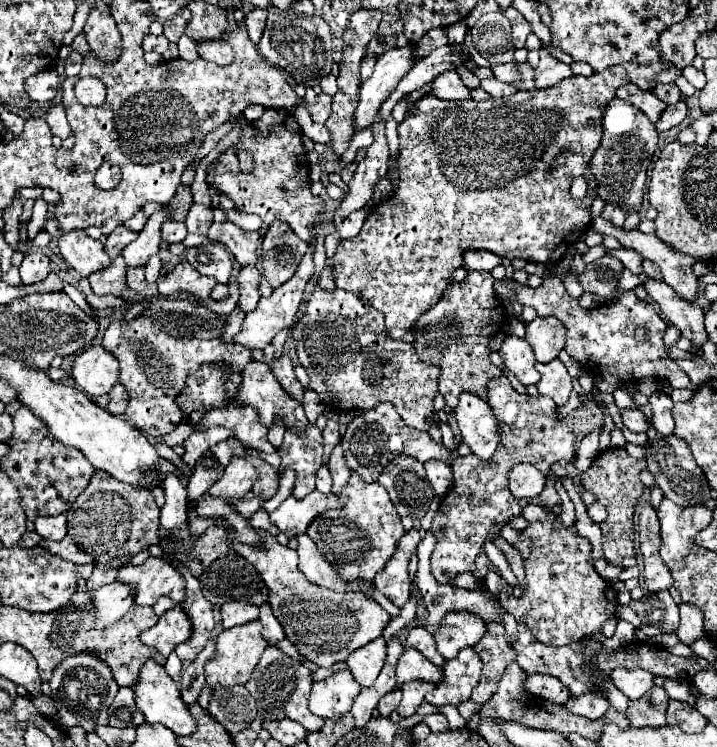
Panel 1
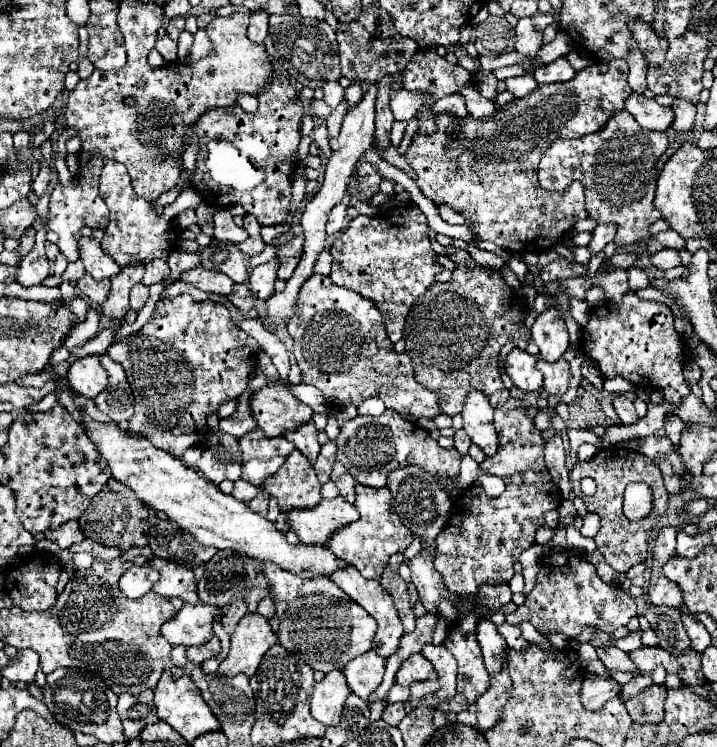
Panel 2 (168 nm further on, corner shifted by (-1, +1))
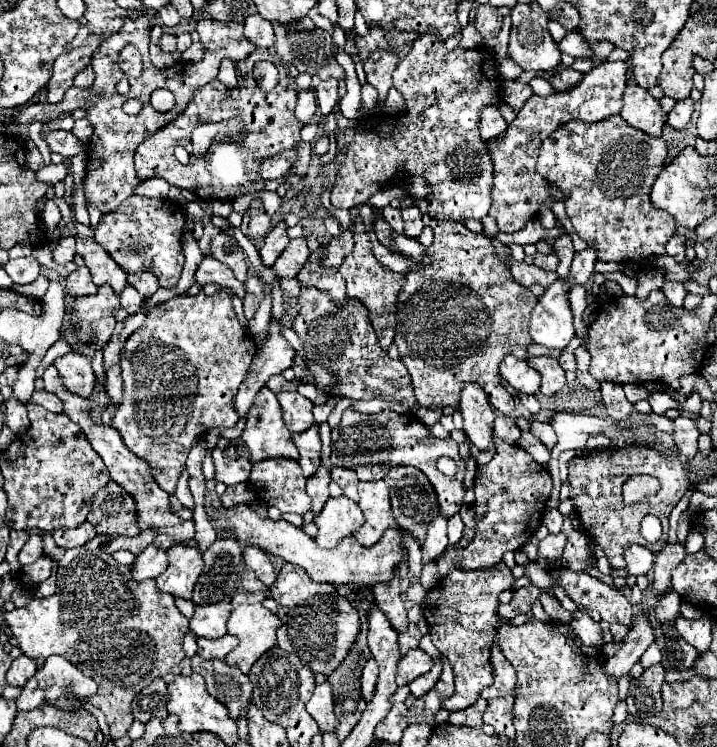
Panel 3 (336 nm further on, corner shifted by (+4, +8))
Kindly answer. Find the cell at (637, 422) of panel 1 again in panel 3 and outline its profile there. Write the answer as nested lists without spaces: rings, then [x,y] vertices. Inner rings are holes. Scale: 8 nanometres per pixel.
[[[603,381],[601,383],[601,397],[603,397],[603,405],[607,409],[607,415],[615,421],[625,421],[631,411],[633,411],[633,405],[627,401],[623,389],[619,383],[613,383],[613,381]]]

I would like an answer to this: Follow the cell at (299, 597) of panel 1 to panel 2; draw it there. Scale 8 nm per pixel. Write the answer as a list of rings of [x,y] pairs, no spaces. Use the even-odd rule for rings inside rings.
[[[270,562],[264,564],[264,578],[268,580],[276,614],[280,618],[280,646],[298,654],[308,666],[324,674],[344,670],[350,660],[370,650],[376,632],[374,618],[362,606],[354,604],[354,600],[350,600],[350,596],[346,596],[334,582],[328,578],[306,580]]]

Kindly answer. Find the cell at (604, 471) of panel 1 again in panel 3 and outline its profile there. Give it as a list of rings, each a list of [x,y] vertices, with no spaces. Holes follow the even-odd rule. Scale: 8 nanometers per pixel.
[[[605,447],[605,449],[593,449],[579,457],[573,457],[569,461],[569,483],[571,483],[571,499],[575,501],[575,511],[581,517],[585,533],[589,533],[599,543],[613,569],[623,569],[625,547],[637,543],[657,553],[661,547],[667,545],[667,531],[669,531],[667,517],[671,509],[679,503],[679,499],[685,495],[685,491],[689,489],[689,473],[685,471],[679,459],[669,459],[649,447],[623,447],[623,449]],[[633,473],[655,473],[655,475],[659,473],[659,479],[663,473],[663,487],[659,495],[647,499],[645,503],[637,507],[625,507],[621,499],[621,485]],[[645,515],[657,515],[661,519],[663,539],[659,539],[657,543],[645,541],[639,531],[639,523]]]

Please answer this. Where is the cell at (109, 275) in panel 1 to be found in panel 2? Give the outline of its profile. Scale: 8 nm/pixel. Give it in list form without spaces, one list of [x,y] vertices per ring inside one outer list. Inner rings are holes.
[[[84,274],[82,280],[78,280],[78,290],[84,298],[88,298],[90,302],[102,304],[102,300],[106,300],[108,292],[110,292],[110,282],[108,280],[94,280],[90,274]]]

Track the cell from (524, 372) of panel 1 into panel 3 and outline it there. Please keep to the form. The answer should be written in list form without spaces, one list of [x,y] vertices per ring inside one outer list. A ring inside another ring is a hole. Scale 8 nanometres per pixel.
[[[511,353],[505,355],[505,359],[499,365],[499,373],[511,387],[515,387],[521,393],[533,395],[539,391],[541,375],[533,367],[529,367],[525,359],[517,359]]]

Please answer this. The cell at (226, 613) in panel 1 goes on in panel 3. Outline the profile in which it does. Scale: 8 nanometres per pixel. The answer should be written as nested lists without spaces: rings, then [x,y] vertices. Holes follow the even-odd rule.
[[[245,547],[243,549],[243,561],[245,561],[245,567],[251,569],[259,581],[263,581],[267,587],[273,585],[277,573],[269,561],[269,555],[267,553],[261,553],[259,547]]]

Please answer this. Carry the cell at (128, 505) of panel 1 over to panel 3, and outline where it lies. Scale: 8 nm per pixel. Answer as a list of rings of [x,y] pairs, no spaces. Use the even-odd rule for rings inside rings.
[[[109,481],[101,491],[97,491],[87,521],[97,529],[97,533],[125,537],[137,537],[137,533],[141,533],[137,527],[135,501],[115,481]]]

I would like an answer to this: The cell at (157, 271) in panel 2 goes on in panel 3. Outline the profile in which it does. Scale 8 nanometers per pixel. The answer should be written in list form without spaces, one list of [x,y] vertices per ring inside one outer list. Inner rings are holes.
[[[149,271],[133,273],[127,277],[127,281],[141,293],[141,297],[151,297],[159,289],[157,277],[153,277],[153,273],[149,273]]]

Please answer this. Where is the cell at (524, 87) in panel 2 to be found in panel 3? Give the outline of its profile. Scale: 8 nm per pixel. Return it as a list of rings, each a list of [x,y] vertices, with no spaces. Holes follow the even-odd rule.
[[[533,77],[533,79],[529,81],[529,87],[531,87],[537,95],[541,95],[541,97],[547,97],[547,95],[555,93],[555,89],[551,89],[551,85],[547,83],[547,79],[543,79],[543,77]]]

